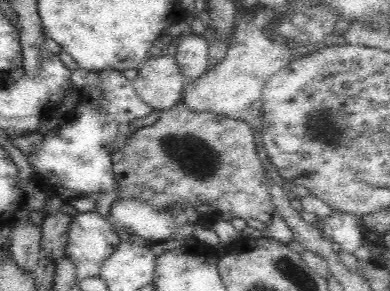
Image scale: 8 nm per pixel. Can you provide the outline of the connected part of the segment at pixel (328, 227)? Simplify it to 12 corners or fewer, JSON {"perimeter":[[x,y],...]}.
{"perimeter":[[332,210],[317,226],[343,252],[363,245],[354,214]]}

